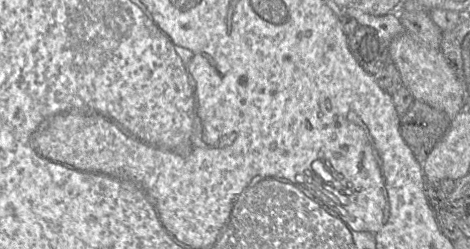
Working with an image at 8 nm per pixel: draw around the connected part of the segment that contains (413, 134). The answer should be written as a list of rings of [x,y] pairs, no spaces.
[[[414,100],[400,117],[401,135],[420,164],[446,133],[451,121],[445,112],[419,100]]]

